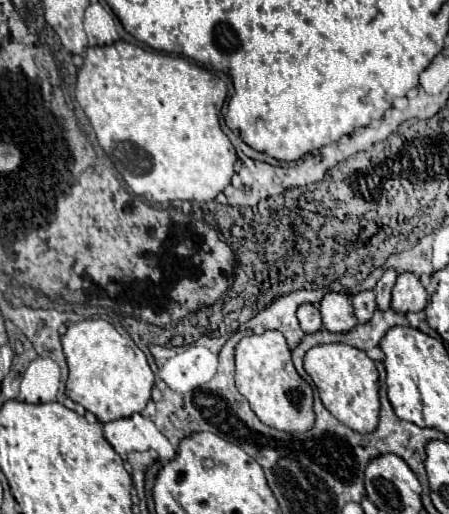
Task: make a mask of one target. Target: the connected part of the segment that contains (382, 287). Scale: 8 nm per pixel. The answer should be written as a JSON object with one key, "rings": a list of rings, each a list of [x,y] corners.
{"rings":[[[387,269],[387,271],[383,273],[383,277],[377,281],[377,287],[373,289],[375,295],[377,295],[377,307],[379,307],[381,311],[389,309],[389,305],[391,305],[391,291],[393,291],[395,279],[397,279],[395,269]]]}

